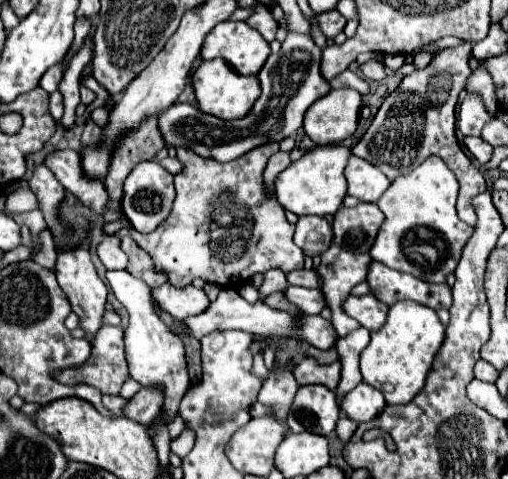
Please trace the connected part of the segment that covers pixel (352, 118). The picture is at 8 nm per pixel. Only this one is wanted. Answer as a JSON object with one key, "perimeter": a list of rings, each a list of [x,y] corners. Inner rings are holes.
{"perimeter":[[[332,89],[306,111],[304,131],[318,145],[340,143],[356,131],[360,109],[362,95],[358,91]]]}

